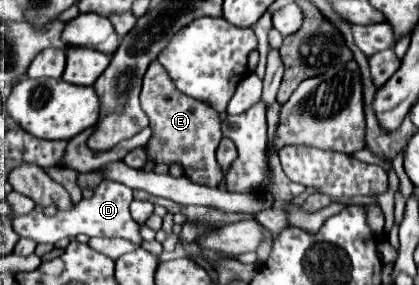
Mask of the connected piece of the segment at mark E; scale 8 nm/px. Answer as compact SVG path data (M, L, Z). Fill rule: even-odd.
M157 60L149 64L149 70L143 78L141 108L149 116L149 126L153 130L151 140L145 148L147 160L167 166L181 164L183 176L189 176L191 182L203 186L219 186L219 182L223 180L223 170L215 160L215 150L223 138L219 114L205 102L179 92L173 80L167 76L167 70Z

